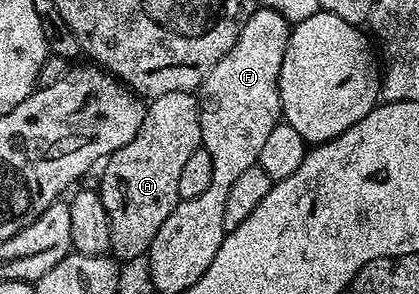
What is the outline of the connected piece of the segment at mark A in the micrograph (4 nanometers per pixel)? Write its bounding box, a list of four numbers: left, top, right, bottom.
[98,91,201,260]

